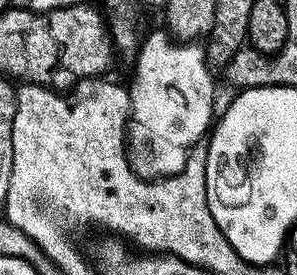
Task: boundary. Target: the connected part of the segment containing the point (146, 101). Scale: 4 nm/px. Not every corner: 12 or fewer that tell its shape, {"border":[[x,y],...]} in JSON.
{"border":[[166,29],[128,83],[131,167],[179,175],[216,115],[212,68]]}

